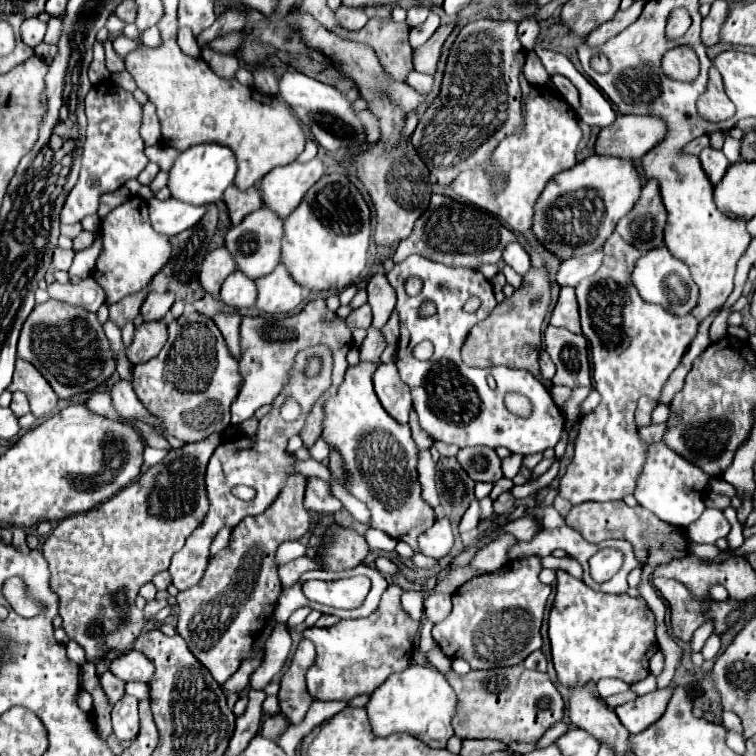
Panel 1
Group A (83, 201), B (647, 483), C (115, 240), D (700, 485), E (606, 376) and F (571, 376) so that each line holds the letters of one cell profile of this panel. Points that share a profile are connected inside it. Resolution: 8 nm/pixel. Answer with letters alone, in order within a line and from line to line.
A
B D
C
E
F

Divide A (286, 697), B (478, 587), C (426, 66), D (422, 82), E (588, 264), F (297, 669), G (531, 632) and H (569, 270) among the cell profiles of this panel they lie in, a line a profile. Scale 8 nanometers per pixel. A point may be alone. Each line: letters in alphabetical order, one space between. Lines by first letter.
A F
B G
C
D
E H

